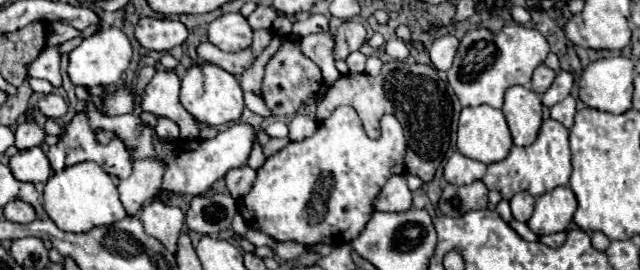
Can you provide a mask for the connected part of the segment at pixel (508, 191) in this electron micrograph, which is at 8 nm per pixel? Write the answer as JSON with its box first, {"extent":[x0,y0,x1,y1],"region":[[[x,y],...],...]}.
{"extent":[482,119,572,201],"region":[[[554,119],[542,121],[538,139],[528,147],[512,147],[506,159],[488,165],[488,171],[482,183],[488,189],[496,189],[504,201],[510,201],[516,193],[528,191],[534,197],[540,197],[560,185],[568,185],[572,173],[572,155],[568,147],[568,131]]]}

